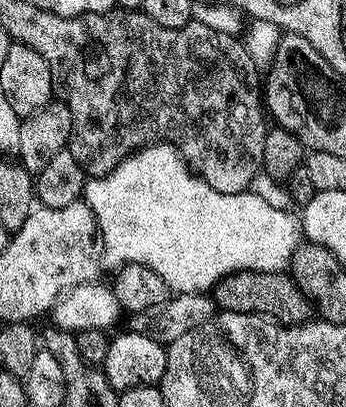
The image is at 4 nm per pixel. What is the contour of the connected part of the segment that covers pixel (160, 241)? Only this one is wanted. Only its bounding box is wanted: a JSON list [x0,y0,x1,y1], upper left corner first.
[83,144,303,294]

